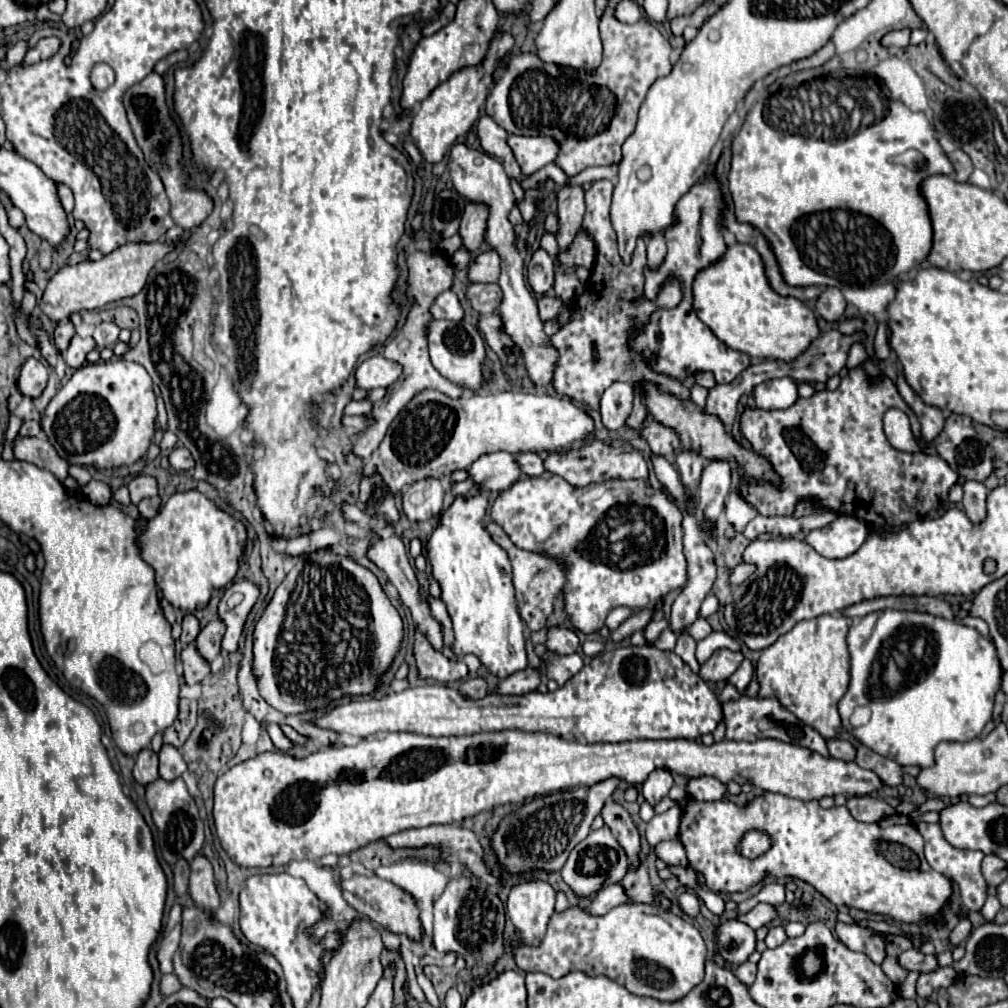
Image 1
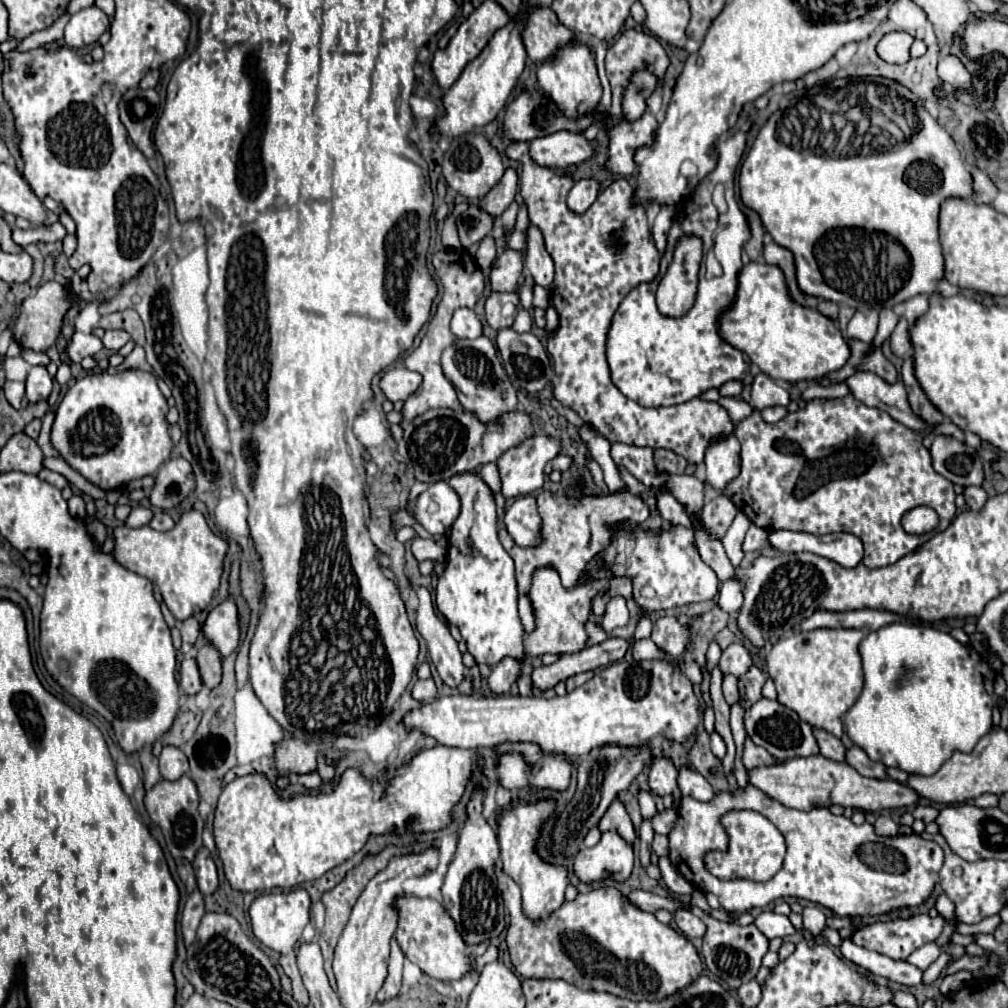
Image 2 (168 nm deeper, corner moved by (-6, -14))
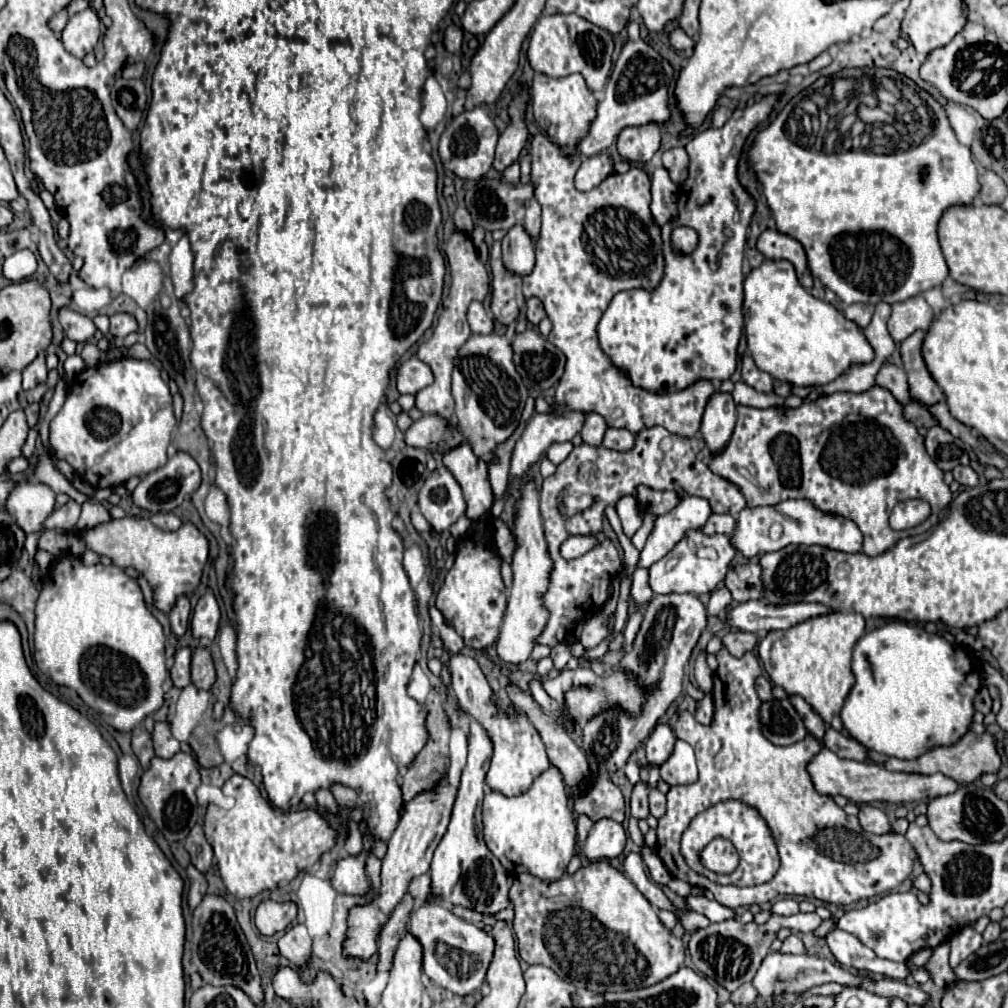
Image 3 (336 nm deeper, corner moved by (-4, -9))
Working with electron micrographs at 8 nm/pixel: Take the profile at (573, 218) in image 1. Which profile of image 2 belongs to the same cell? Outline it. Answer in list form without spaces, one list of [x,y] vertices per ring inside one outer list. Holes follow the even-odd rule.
[[[580,180],[572,186],[570,194],[568,194],[568,208],[574,214],[584,214],[596,200],[600,190],[600,184],[596,180]]]

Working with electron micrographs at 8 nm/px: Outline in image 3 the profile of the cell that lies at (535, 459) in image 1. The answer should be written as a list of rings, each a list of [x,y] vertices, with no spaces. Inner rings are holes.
[[[571,442],[555,443],[548,449],[548,459],[550,459],[554,465],[558,465],[558,463],[562,463],[562,461],[566,459],[573,448],[574,446]]]

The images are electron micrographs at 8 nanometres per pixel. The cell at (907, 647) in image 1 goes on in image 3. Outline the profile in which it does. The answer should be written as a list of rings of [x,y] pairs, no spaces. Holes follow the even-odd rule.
[[[890,621],[888,625],[872,631],[872,633],[866,633],[854,647],[854,657],[852,657],[852,673],[856,675],[856,681],[854,681],[854,687],[850,691],[850,695],[846,697],[844,701],[844,707],[842,707],[842,713],[840,713],[840,719],[844,723],[844,729],[858,741],[862,743],[866,749],[874,749],[878,753],[884,753],[888,757],[898,757],[898,759],[914,759],[914,757],[920,757],[926,749],[932,749],[934,745],[950,745],[954,741],[958,741],[958,737],[962,737],[962,733],[968,731],[970,723],[972,723],[972,715],[974,715],[974,705],[972,705],[972,699],[976,695],[976,691],[980,689],[980,673],[978,669],[974,667],[970,655],[960,649],[960,647],[954,647],[952,643],[948,643],[944,637],[938,637],[938,635],[932,635],[932,633],[926,633],[920,625],[912,625],[912,623],[904,623],[904,621]]]

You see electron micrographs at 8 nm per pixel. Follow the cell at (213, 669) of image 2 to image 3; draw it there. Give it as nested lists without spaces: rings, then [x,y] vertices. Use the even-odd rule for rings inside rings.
[[[204,647],[194,649],[194,653],[192,653],[192,685],[208,691],[214,685],[214,681],[216,681],[216,673],[214,673],[214,663],[212,663],[210,651]]]

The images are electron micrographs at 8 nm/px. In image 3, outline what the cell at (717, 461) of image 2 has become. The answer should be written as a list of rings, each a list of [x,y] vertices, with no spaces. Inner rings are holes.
[[[716,391],[706,403],[706,411],[700,423],[700,435],[706,441],[710,453],[718,453],[718,449],[726,445],[730,433],[734,431],[734,421],[736,403],[732,399],[732,393]]]

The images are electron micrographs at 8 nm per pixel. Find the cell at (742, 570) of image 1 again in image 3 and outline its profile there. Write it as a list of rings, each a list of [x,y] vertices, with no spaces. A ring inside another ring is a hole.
[[[718,587],[716,591],[712,591],[710,603],[708,603],[708,615],[710,615],[710,617],[720,615],[720,613],[730,605],[730,603],[732,603],[730,591],[728,591],[726,587]]]

